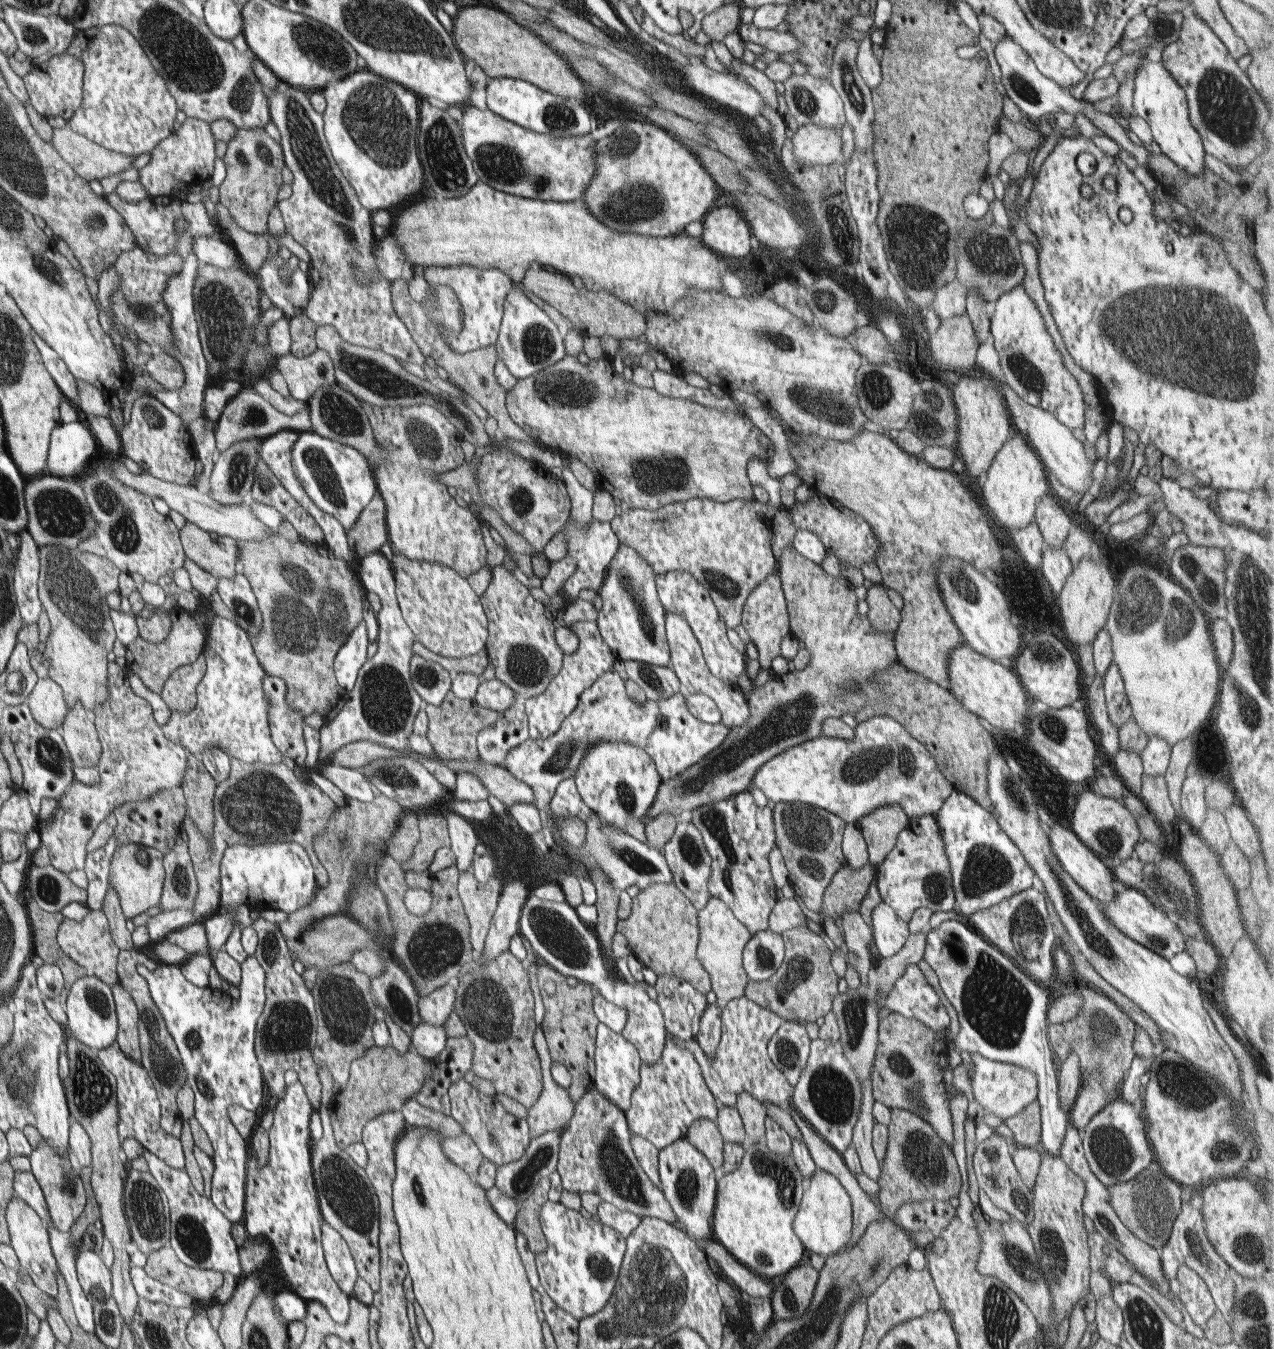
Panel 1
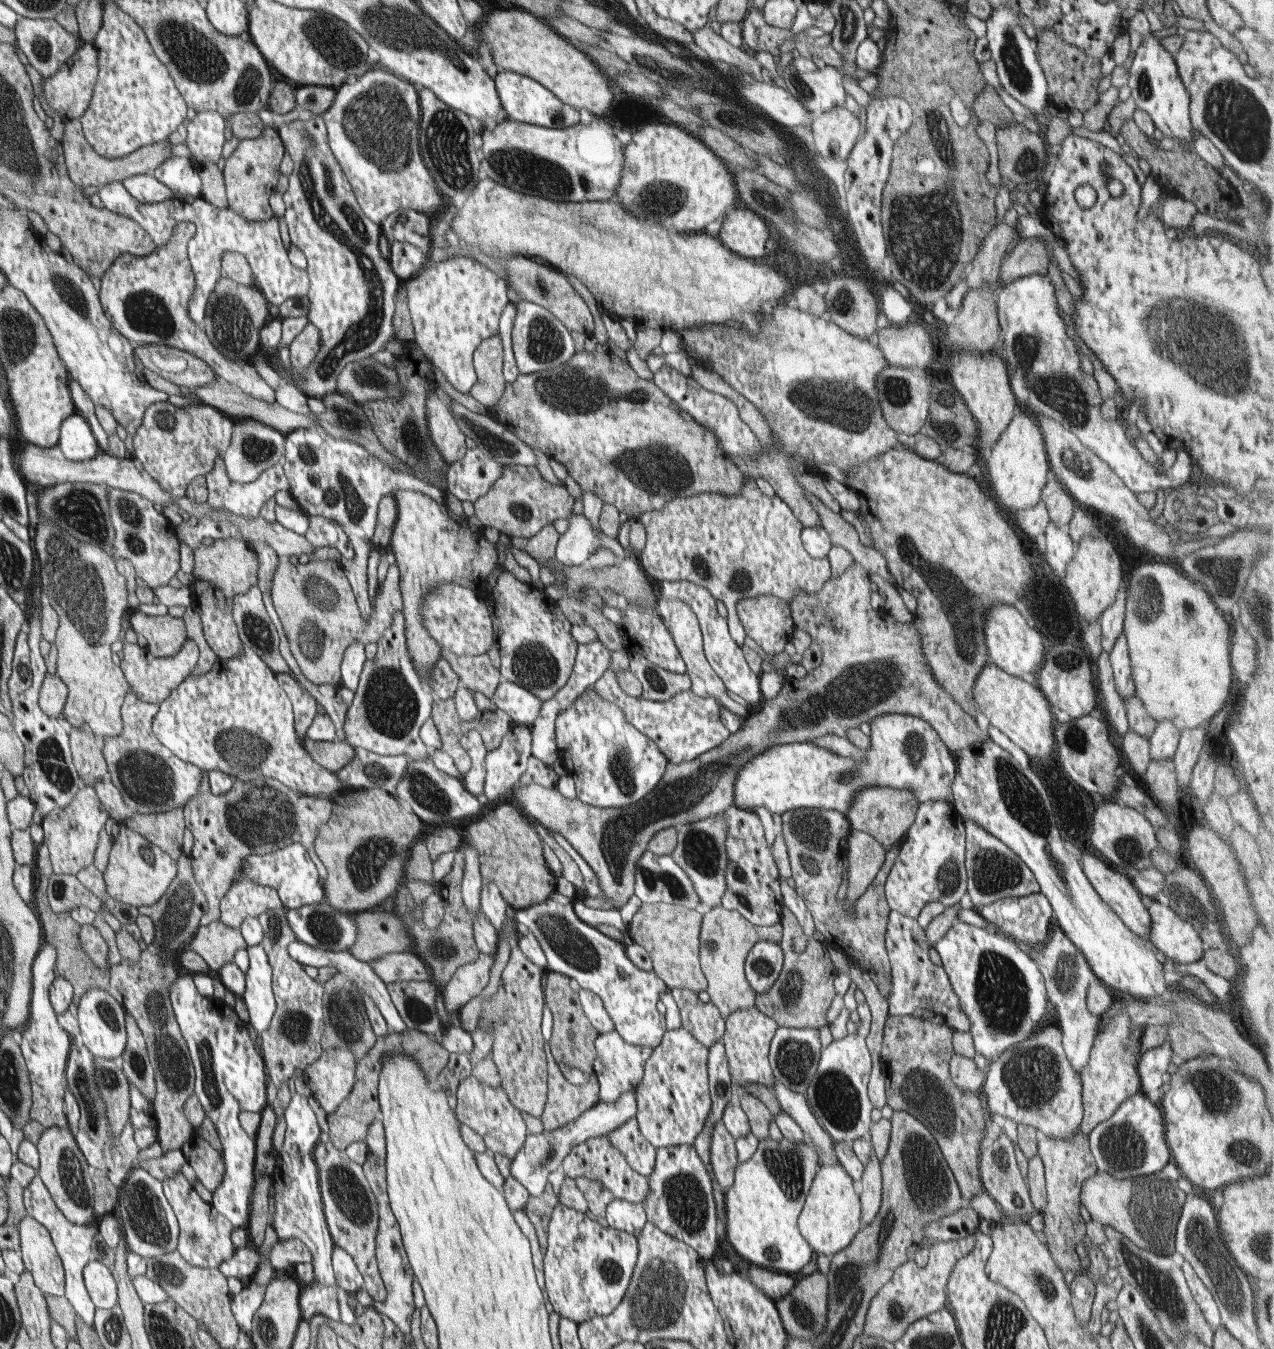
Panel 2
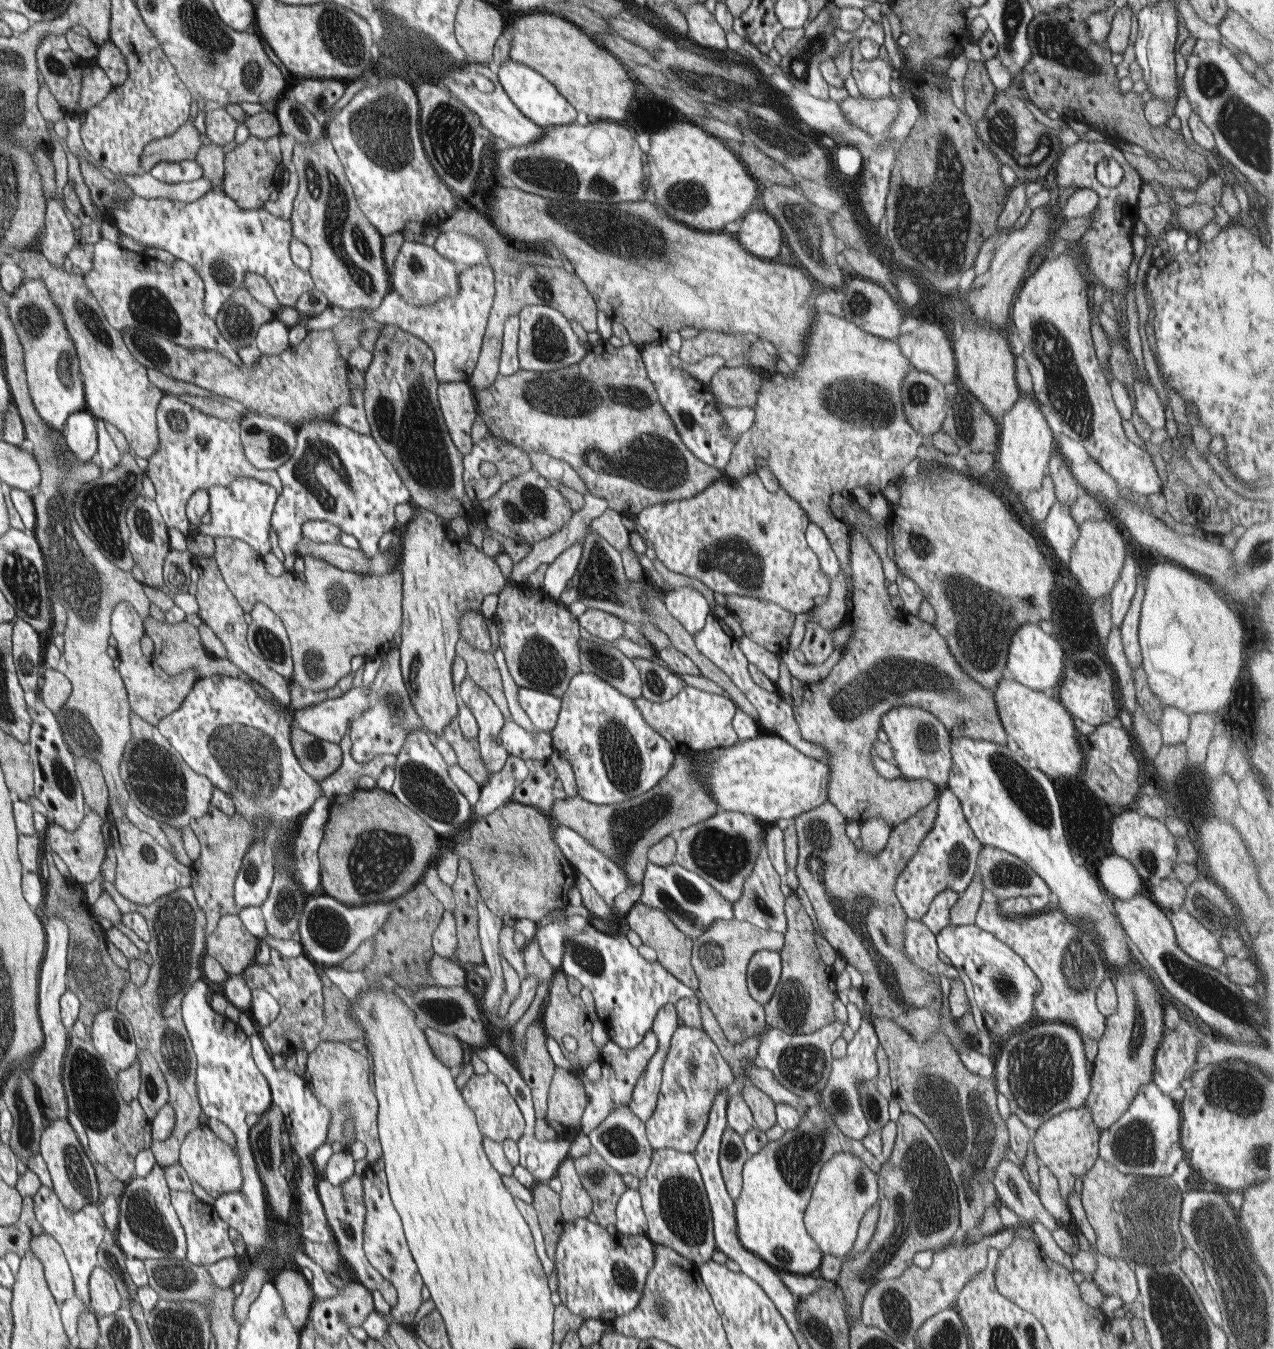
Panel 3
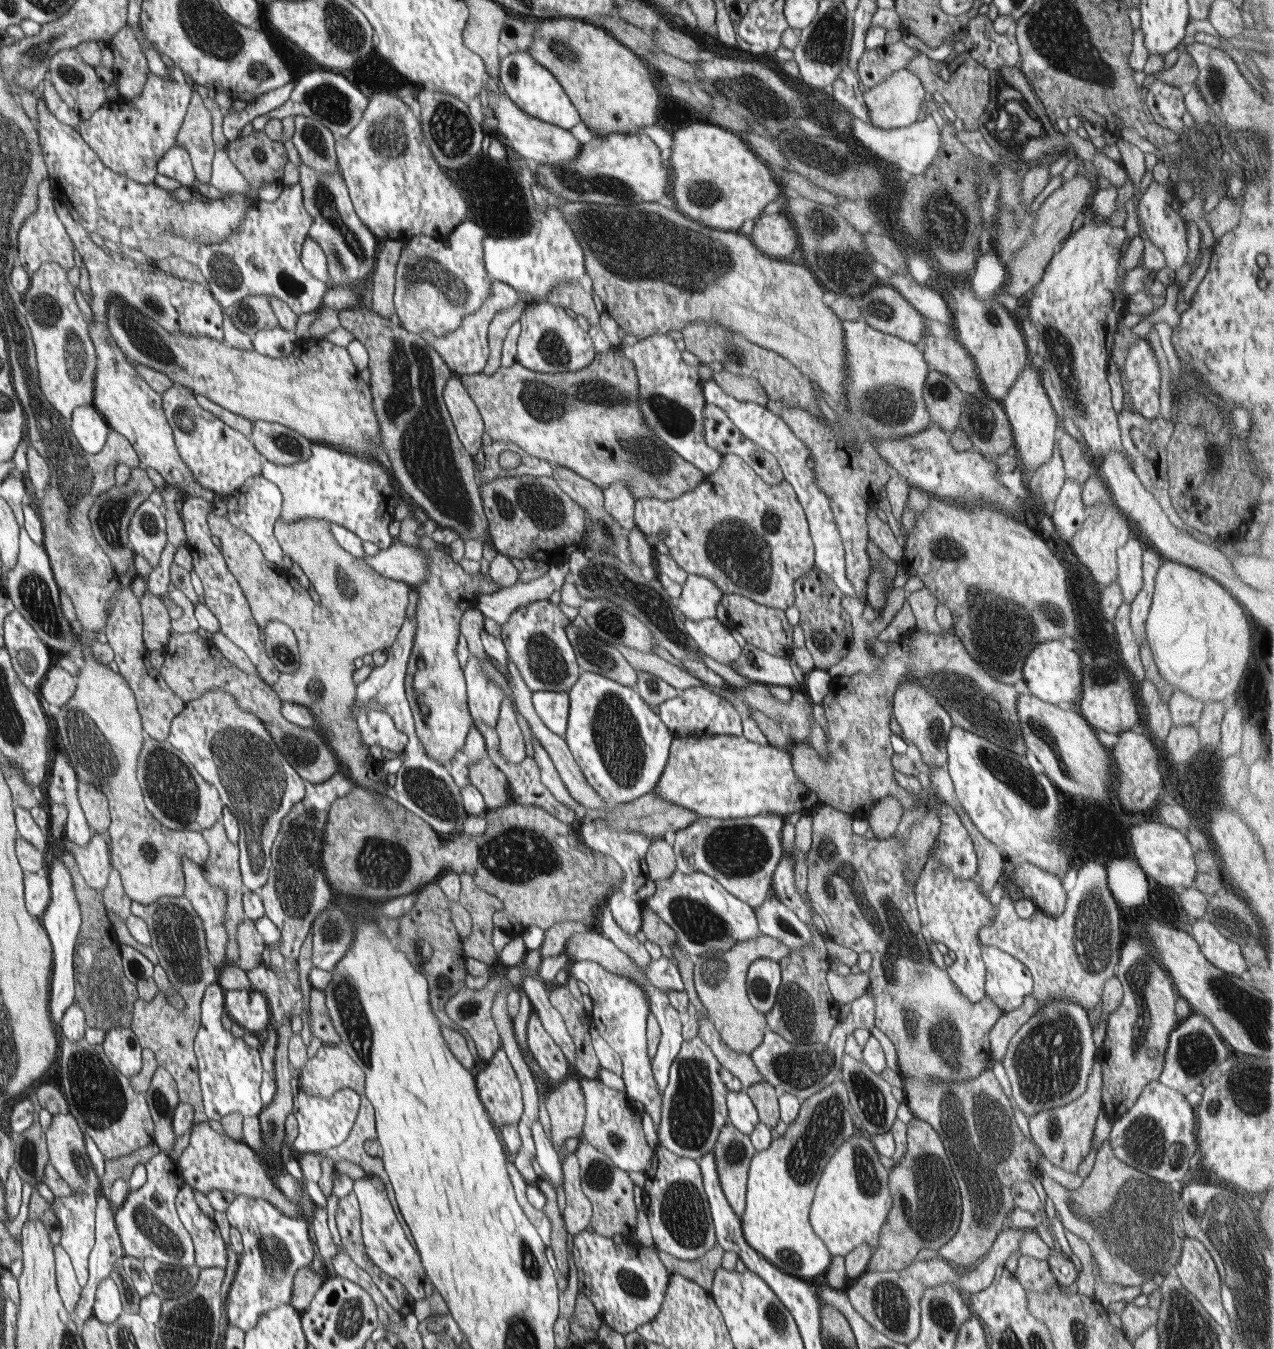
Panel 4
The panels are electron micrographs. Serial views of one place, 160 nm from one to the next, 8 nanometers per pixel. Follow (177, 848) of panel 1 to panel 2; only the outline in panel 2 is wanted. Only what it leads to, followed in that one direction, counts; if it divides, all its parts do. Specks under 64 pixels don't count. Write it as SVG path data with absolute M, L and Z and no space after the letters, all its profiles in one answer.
M183 853L176 860L179 866L177 877L154 906L140 906L138 913L150 917L154 923L154 940L145 952L152 952L156 962L130 962L122 958L118 965L112 965L108 992L112 998L137 1022L145 1041L156 1072L156 1098L152 1105L157 1123L157 1143L164 1154L181 1149L193 1136L194 1127L184 1114L184 1103L195 1094L195 1068L188 1054L188 1045L177 1022L169 988L178 978L180 964L178 954L186 949L187 944L201 925L200 918L207 913L207 896L198 886L191 866L191 858Z

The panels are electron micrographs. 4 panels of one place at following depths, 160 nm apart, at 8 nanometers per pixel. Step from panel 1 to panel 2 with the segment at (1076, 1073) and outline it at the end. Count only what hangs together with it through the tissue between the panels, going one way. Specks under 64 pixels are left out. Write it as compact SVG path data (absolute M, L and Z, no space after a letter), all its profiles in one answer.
M1057 924L1051 926L1051 933L1046 942L1029 947L1020 943L1020 947L1027 951L1045 978L1048 1002L1052 1004L1060 1024L1059 1029L1063 1032L1062 1044L1066 1056L1072 1068L1080 1072L1088 1064L1096 1035L1101 1028L1101 1015L1092 1014L1087 1005L1088 987L1097 976L1089 966L1084 953Z

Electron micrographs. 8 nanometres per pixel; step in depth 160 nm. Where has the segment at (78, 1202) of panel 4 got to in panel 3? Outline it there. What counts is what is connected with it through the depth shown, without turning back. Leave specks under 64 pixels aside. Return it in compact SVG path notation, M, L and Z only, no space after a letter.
M41 1186L33 1197L34 1212L39 1223L46 1233L52 1235L56 1242L63 1248L67 1261L70 1263L71 1271L75 1281L75 1296L90 1308L89 1278L91 1272L98 1265L97 1253L102 1240L105 1238L107 1227L103 1219L103 1209L100 1203L90 1203L79 1212L72 1212L64 1206L52 1189Z

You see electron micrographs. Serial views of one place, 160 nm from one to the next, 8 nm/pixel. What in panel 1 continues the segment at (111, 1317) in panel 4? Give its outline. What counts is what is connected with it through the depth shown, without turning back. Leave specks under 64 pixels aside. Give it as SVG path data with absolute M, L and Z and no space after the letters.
M81 1252L76 1257L77 1277L91 1302L106 1302L113 1296L111 1273L96 1252Z

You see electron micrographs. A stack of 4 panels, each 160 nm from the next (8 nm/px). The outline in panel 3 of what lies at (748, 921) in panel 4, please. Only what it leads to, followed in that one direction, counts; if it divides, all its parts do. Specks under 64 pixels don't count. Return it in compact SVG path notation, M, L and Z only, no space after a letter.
M649 862L643 878L643 891L640 902L649 908L662 910L678 930L687 934L694 941L704 934L717 920L732 920L733 902L724 898L711 884L699 874L686 870L674 862L668 866L656 866Z

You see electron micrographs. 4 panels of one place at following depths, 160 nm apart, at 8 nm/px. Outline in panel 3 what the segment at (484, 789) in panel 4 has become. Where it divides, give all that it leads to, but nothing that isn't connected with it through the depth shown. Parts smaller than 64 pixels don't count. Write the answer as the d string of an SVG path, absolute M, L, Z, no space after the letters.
M455 718L443 730L443 737L448 740L458 757L458 766L462 768L481 787L488 783L490 775L482 764L479 742L476 738L466 738Z

